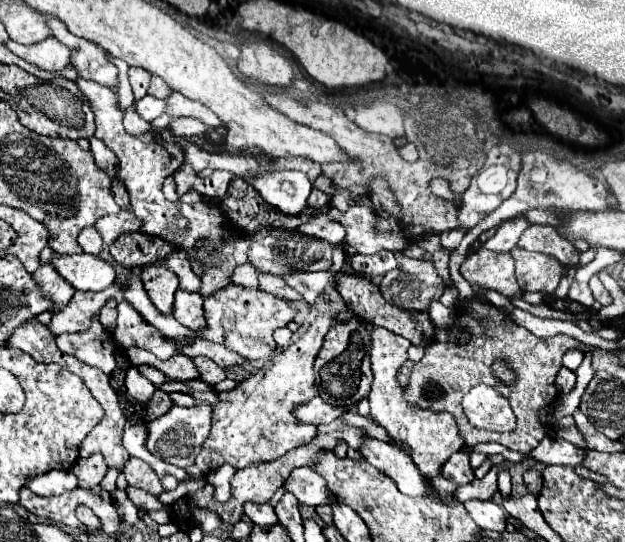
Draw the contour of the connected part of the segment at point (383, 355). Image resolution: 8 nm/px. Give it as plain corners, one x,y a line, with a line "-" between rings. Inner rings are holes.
370,328
368,330
372,334
372,348
370,348
370,362
372,362
372,372
374,372
374,382
372,382
372,390
368,394
370,400
370,416
388,430
388,434
394,440
412,440
412,458
416,462
416,466
420,468
420,472
428,478
428,482
434,486
434,490
438,492
440,498
444,496
452,496
456,492
456,484
448,482
446,478
442,478
438,474
438,468
452,456
452,452
458,452
464,442
458,438
458,428
456,422
452,418
452,414
448,412
432,412
432,410
422,410
410,402
406,402
402,398
404,388
398,384
396,380
396,372
398,368
408,360
408,346
410,342
402,336
392,334
390,330
384,328

